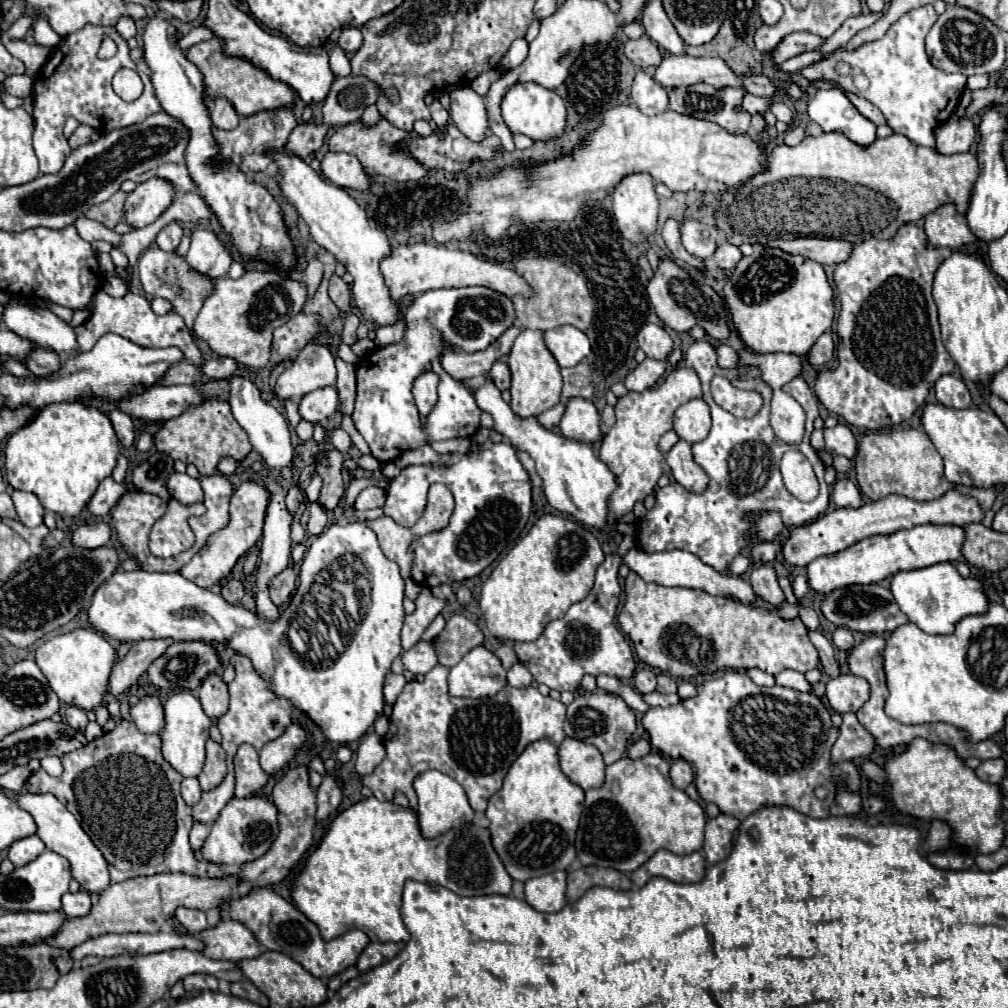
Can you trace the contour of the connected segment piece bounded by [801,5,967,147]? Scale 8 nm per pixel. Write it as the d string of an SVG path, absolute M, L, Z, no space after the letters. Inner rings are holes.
M925 5L919 9L913 9L905 13L899 21L889 27L883 39L865 43L863 47L855 51L843 51L837 49L831 59L817 61L809 67L805 67L801 73L807 79L829 79L841 89L855 93L857 97L863 97L877 105L881 113L887 119L887 125L893 129L893 133L905 135L913 145L923 145L923 147L933 147L935 145L935 135L933 131L945 123L959 105L959 99L965 91L967 77L961 73L945 73L943 69L935 67L925 51L925 35L927 31L935 25L937 13L933 5ZM845 61L851 67L849 75L839 75L835 71L835 63ZM863 75L867 77L869 85L865 89L859 89L855 85L855 77Z

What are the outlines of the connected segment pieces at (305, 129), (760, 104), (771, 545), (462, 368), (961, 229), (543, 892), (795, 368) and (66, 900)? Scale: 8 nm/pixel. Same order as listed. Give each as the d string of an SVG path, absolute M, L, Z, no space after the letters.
M301 123L289 135L287 149L289 149L289 153L297 153L301 159L305 159L305 157L315 153L323 145L325 133L327 133L327 129L323 125Z
M745 95L745 111L751 115L765 115L765 111L771 111L771 99L769 97L757 97L757 95Z
M779 537L775 541L761 541L761 543L755 543L751 547L751 557L753 561L761 561L761 563L773 563L775 557L781 553L781 545L783 545L783 539L785 537Z
M513 325L493 345L489 345L489 349L483 349L477 353L465 353L463 349L443 351L441 367L453 379L461 381L465 387L475 389L483 385L491 365L511 351L511 345L517 335L519 335L519 329Z
M945 203L937 211L929 213L923 227L931 247L955 249L967 243L977 243L977 237L967 225L967 217L961 215L953 203Z
M565 871L525 881L525 901L541 913L557 913L565 907Z
M739 351L739 359L741 367L757 365L763 371L763 381L773 389L781 389L797 373L801 373L801 359L797 355L787 355L787 353L759 355L751 351Z
M77 891L77 893L67 893L63 897L63 911L69 917L78 917L86 915L91 909L90 893Z

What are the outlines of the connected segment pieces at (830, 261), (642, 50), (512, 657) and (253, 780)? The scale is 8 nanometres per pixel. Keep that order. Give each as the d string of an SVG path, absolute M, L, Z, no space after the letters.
M799 237L797 241L769 241L771 247L779 247L787 253L805 255L821 265L839 265L851 257L853 245L849 241L837 239L813 239L813 237Z
M643 35L641 39L629 39L625 43L625 55L633 65L641 69L657 67L657 61L661 61L661 53L657 45L653 45L653 41L649 41L647 35Z
M511 641L503 642L497 651L495 651L495 655L501 659L501 663L503 663L505 669L509 669L513 663L519 661L513 650L513 642Z
M241 745L235 755L235 797L249 797L257 793L267 781L269 775L259 765L259 753L251 745Z

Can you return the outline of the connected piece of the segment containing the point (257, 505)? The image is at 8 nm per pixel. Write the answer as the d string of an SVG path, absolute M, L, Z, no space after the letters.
M247 481L243 485L237 487L233 499L231 499L231 521L229 527L213 533L209 537L209 541L201 547L201 551L179 571L185 579L195 581L199 587L209 589L213 585L217 585L221 579L225 579L231 569L235 567L237 559L241 555L245 555L247 551L251 551L257 541L261 539L261 529L263 529L263 519L265 519L265 505L269 503L269 493L265 493L265 487L255 483L255 481Z

